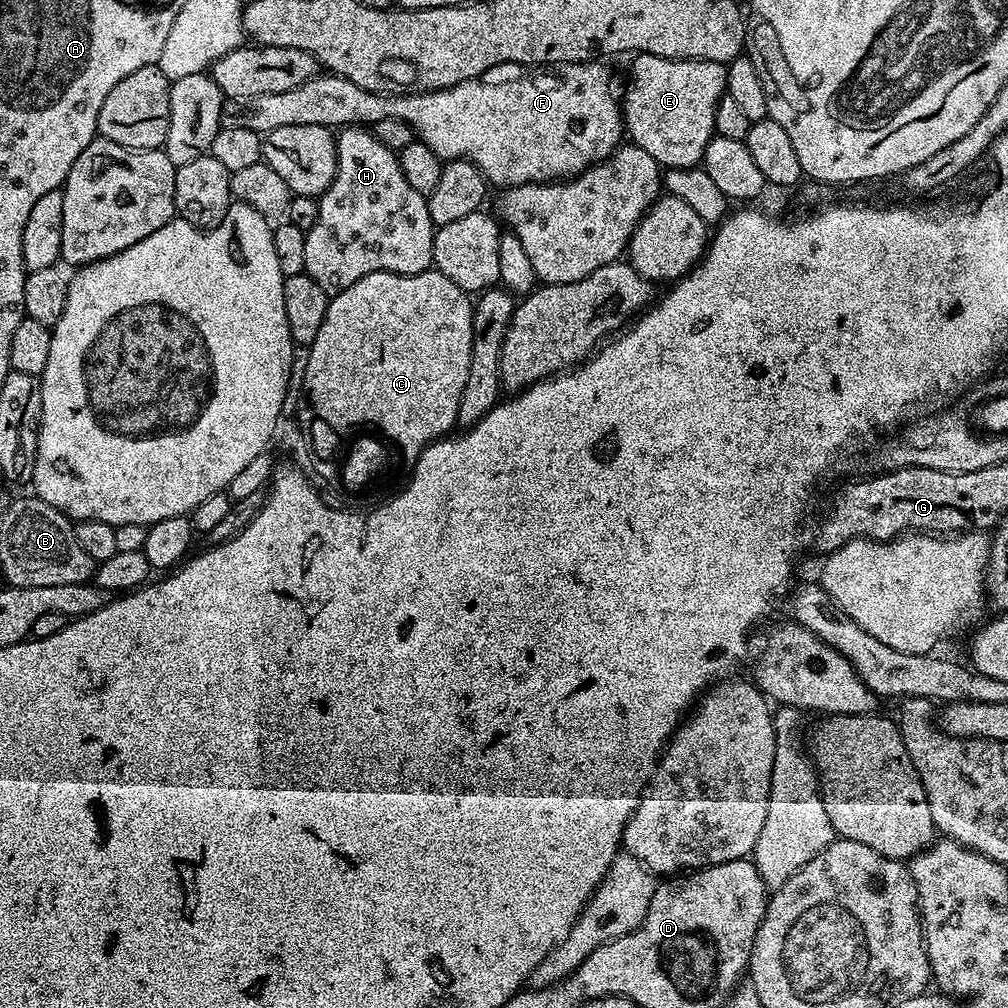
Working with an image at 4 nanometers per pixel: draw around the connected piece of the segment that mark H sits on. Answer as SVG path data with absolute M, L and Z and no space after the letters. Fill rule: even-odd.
M364 126L339 129L334 182L318 198L316 221L304 237L304 271L329 294L354 286L366 274L393 272L413 276L433 267L434 225L428 201L406 182L399 155L382 146Z

